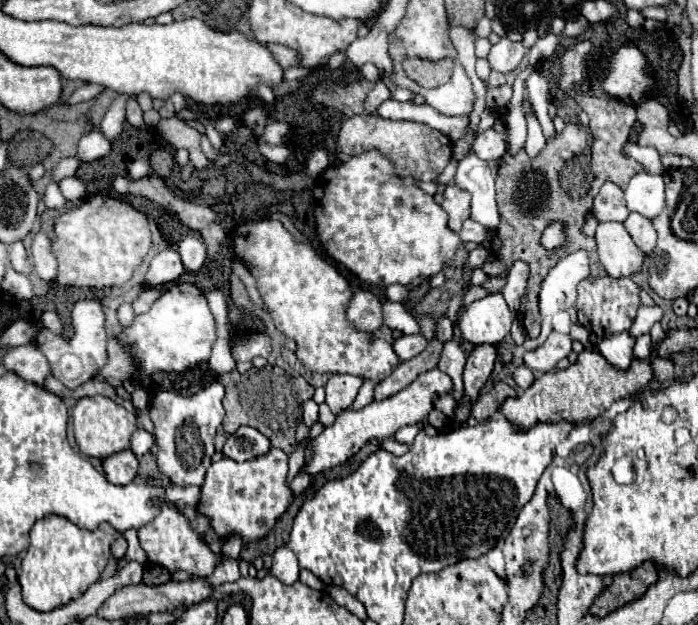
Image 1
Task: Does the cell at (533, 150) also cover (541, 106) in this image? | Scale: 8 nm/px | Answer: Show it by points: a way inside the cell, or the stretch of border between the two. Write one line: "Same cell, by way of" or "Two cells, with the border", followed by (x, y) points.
Two cells, with the border (530, 108), (533, 108), (535, 110), (535, 115), (537, 116), (538, 122), (542, 127), (545, 139), (547, 141)

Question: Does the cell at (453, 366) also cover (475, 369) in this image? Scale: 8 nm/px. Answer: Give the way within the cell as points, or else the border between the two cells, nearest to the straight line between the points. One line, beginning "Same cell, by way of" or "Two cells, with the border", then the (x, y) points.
Two cells, with the border (457, 403), (460, 403), (462, 401), (462, 398), (464, 397), (463, 373), (467, 362), (467, 355)

